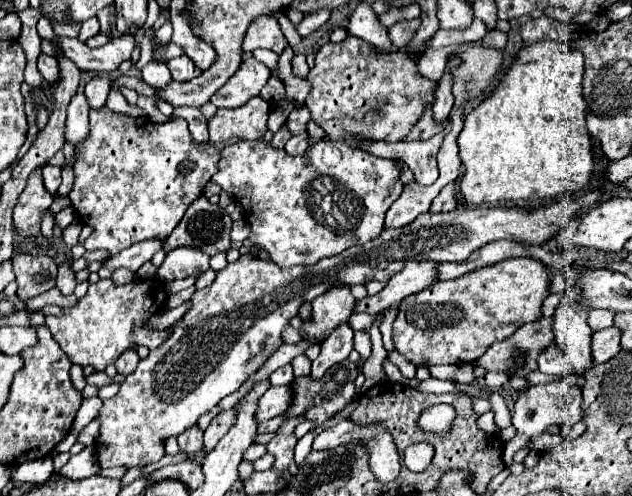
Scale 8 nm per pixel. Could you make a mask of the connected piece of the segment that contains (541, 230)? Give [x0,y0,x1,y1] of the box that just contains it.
[97,189,605,469]

